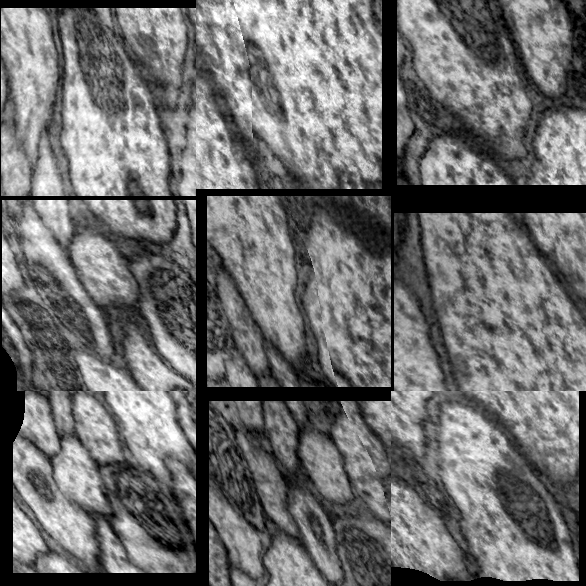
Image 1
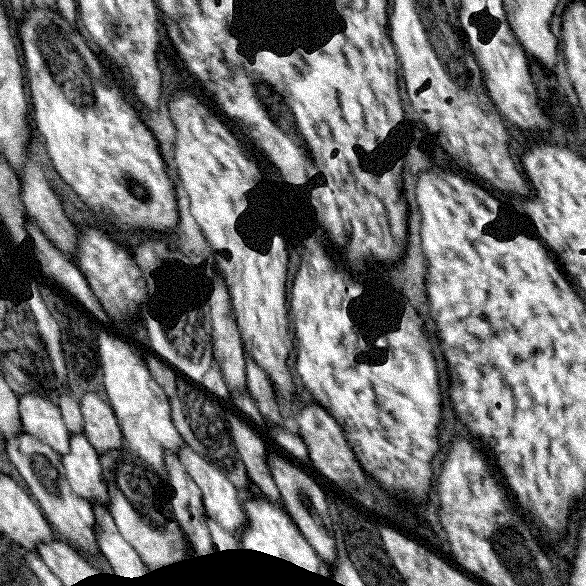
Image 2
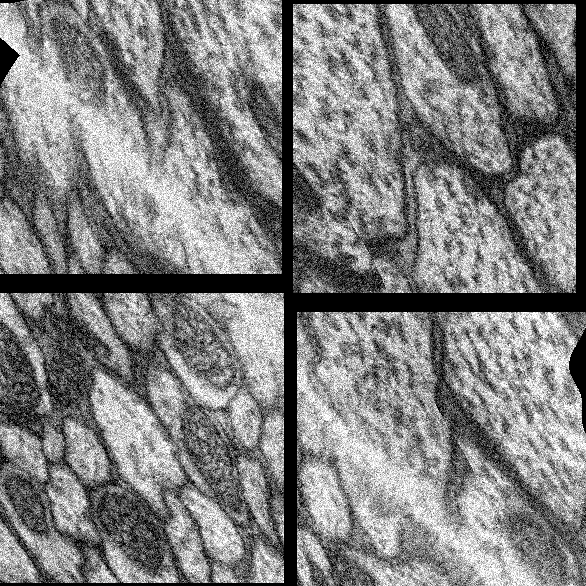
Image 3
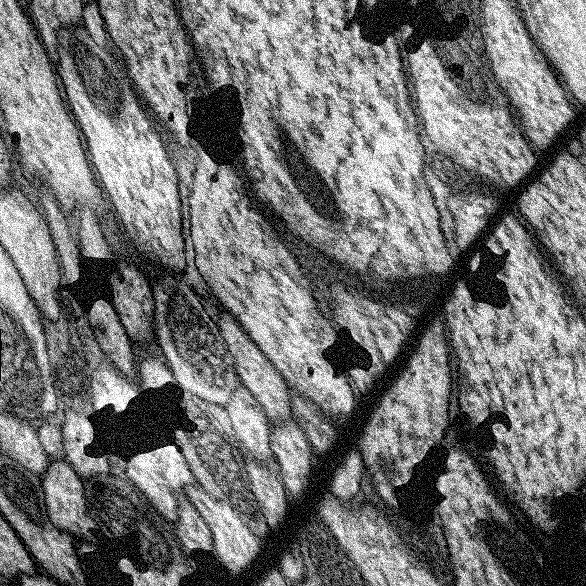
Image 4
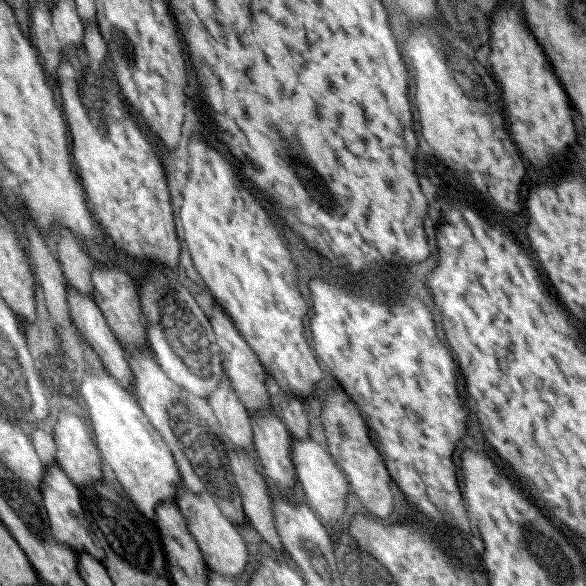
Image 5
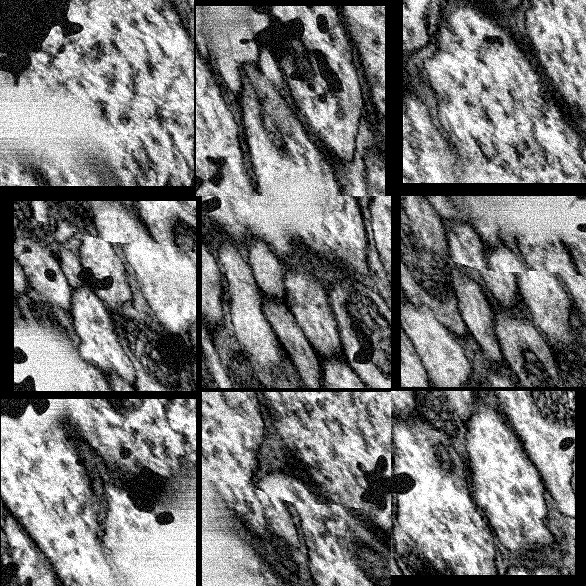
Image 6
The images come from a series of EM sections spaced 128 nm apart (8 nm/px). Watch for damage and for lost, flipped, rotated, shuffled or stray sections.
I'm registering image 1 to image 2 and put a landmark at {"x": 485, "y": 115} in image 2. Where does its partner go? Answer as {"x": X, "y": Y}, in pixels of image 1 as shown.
{"x": 509, "y": 90}

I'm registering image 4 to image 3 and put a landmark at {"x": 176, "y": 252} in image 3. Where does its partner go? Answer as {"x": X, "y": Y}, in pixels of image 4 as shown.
{"x": 180, "y": 251}

